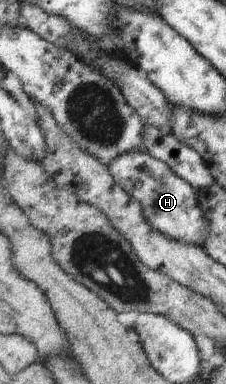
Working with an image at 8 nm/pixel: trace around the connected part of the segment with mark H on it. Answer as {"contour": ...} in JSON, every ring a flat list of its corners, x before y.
{"contour":[[138,147,136,150,117,155,108,167,114,181,132,199,139,201,146,221,156,231,181,242,201,245,209,230,209,223,197,202,198,193,166,163]]}

